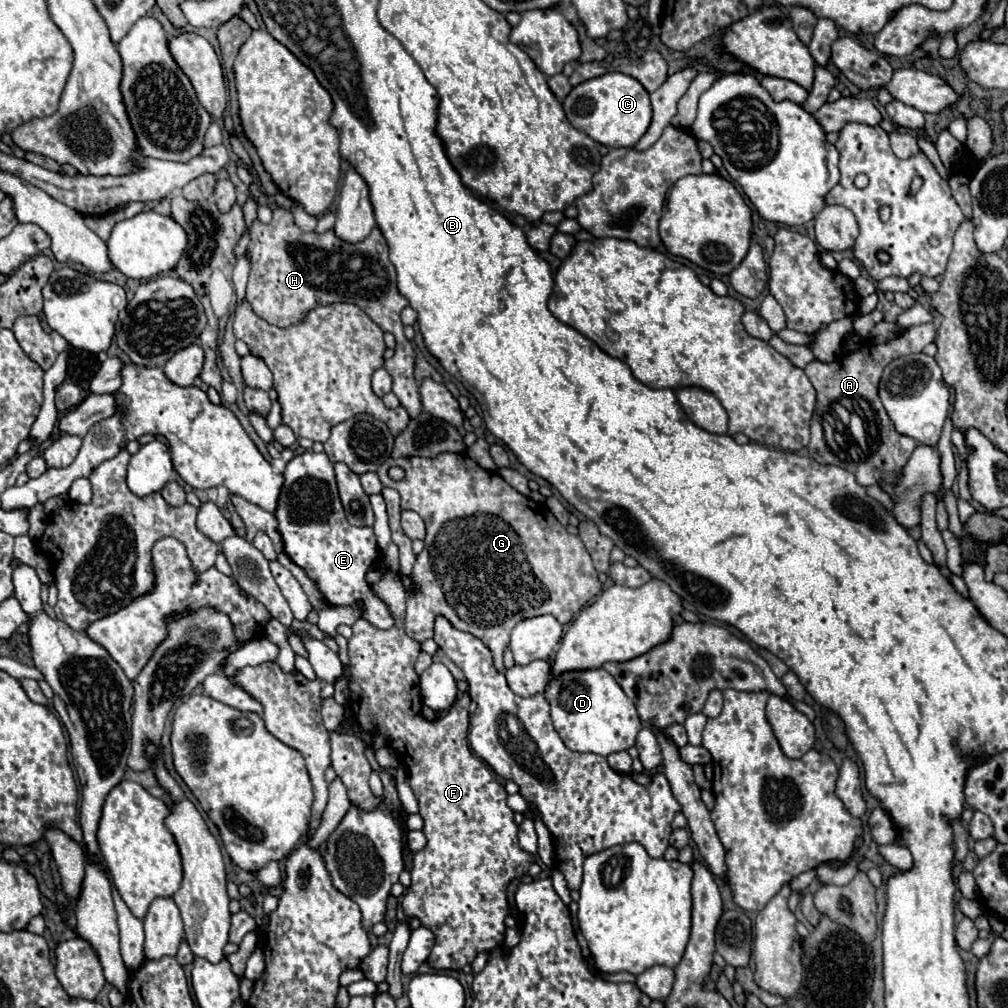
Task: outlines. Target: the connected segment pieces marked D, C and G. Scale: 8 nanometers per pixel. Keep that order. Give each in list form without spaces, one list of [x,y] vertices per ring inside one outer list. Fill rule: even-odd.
[[[603,668],[565,672],[553,678],[547,684],[545,698],[551,704],[553,726],[569,750],[609,756],[613,752],[631,748],[637,732],[643,728],[641,720],[637,720],[633,702],[621,690],[615,678]]]
[[[607,72],[575,86],[563,100],[563,110],[575,128],[609,148],[633,148],[651,124],[649,92],[635,78],[621,72]]]
[[[445,452],[443,456],[435,456],[435,458],[419,458],[419,456],[411,456],[411,458],[389,458],[385,460],[379,470],[377,470],[383,486],[395,488],[401,494],[401,510],[413,510],[417,512],[425,526],[427,526],[427,536],[425,536],[425,548],[423,552],[417,556],[413,572],[411,572],[411,580],[413,580],[413,590],[407,592],[407,616],[405,616],[405,634],[417,642],[423,642],[427,638],[433,638],[433,628],[435,628],[435,618],[437,616],[445,616],[457,630],[469,632],[475,638],[479,638],[493,654],[493,662],[495,668],[503,674],[507,668],[503,666],[503,650],[509,646],[509,634],[515,628],[517,622],[525,620],[525,618],[533,618],[533,616],[541,616],[541,614],[551,614],[555,616],[561,624],[567,624],[589,600],[593,600],[599,592],[601,592],[601,582],[597,580],[597,570],[593,568],[591,556],[585,550],[583,542],[579,540],[579,536],[569,534],[559,522],[557,518],[549,512],[549,508],[545,504],[537,504],[531,498],[519,494],[515,488],[511,488],[497,472],[487,472],[481,466],[477,466],[467,454],[453,454],[453,452]],[[391,466],[401,466],[405,470],[405,478],[395,482],[387,476],[387,470]]]

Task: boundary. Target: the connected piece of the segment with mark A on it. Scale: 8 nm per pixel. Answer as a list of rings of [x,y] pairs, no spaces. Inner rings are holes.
[[[933,324],[909,326],[895,340],[889,340],[885,344],[863,344],[863,348],[859,348],[859,350],[855,350],[851,354],[845,354],[841,360],[835,360],[831,364],[823,364],[823,362],[817,362],[817,360],[807,364],[805,374],[811,380],[813,388],[817,390],[817,406],[815,406],[815,414],[813,414],[813,420],[811,420],[811,440],[807,444],[809,456],[813,460],[817,460],[819,464],[835,464],[835,466],[855,474],[855,478],[863,486],[895,484],[903,476],[903,466],[911,458],[917,442],[911,440],[909,436],[899,436],[895,432],[895,428],[893,428],[893,424],[891,424],[879,396],[877,396],[877,386],[879,386],[879,380],[881,380],[883,368],[887,364],[891,364],[895,358],[921,352],[927,344],[933,342],[933,336],[935,336]],[[851,412],[855,412],[855,414],[859,414],[863,418],[863,426],[865,426],[865,446],[863,448],[859,446],[859,442],[849,432],[849,416],[851,416]]]

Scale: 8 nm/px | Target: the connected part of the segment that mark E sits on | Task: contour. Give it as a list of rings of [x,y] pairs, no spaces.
[[[303,452],[297,454],[291,462],[287,462],[287,468],[283,472],[285,482],[279,494],[279,504],[275,510],[275,518],[279,522],[277,530],[283,540],[283,550],[291,558],[293,564],[297,564],[317,586],[317,590],[323,594],[327,604],[331,606],[353,606],[357,602],[363,604],[363,618],[371,622],[375,628],[389,630],[395,624],[393,614],[389,612],[389,606],[371,590],[371,584],[365,580],[369,568],[373,562],[381,558],[377,550],[377,540],[373,534],[373,528],[369,526],[351,526],[345,518],[337,484],[335,484],[335,474],[333,474],[333,462],[327,458],[325,452],[315,454],[315,452]]]

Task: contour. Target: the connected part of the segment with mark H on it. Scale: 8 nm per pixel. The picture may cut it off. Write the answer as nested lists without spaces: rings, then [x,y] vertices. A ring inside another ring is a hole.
[[[275,208],[273,220],[263,224],[255,220],[249,230],[251,242],[247,254],[251,260],[251,276],[247,284],[247,302],[253,312],[273,326],[297,324],[303,314],[319,304],[349,302],[363,308],[371,320],[375,320],[383,332],[391,332],[397,340],[395,356],[385,360],[385,368],[393,378],[393,392],[397,394],[409,416],[415,418],[421,412],[419,388],[413,378],[415,350],[403,334],[401,310],[409,300],[397,290],[395,266],[389,260],[387,242],[379,228],[373,228],[365,242],[345,242],[333,230],[325,234],[303,232],[295,226],[291,210]]]

